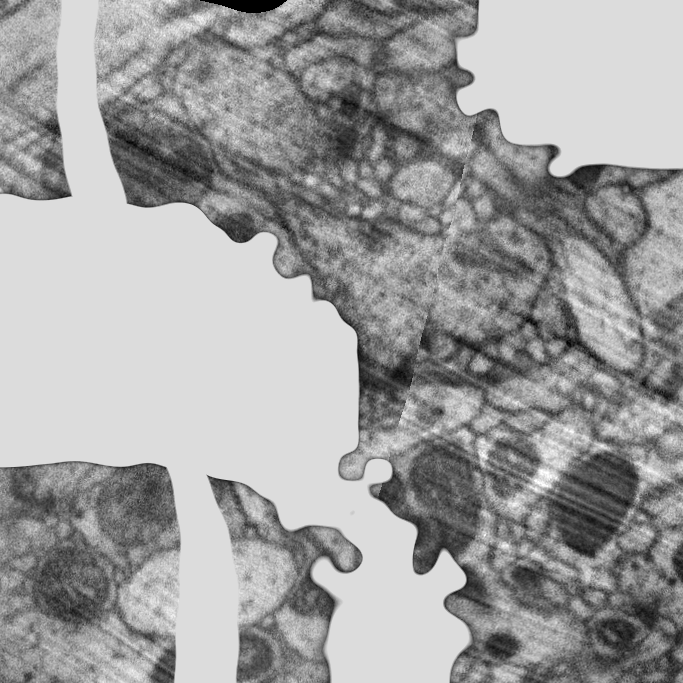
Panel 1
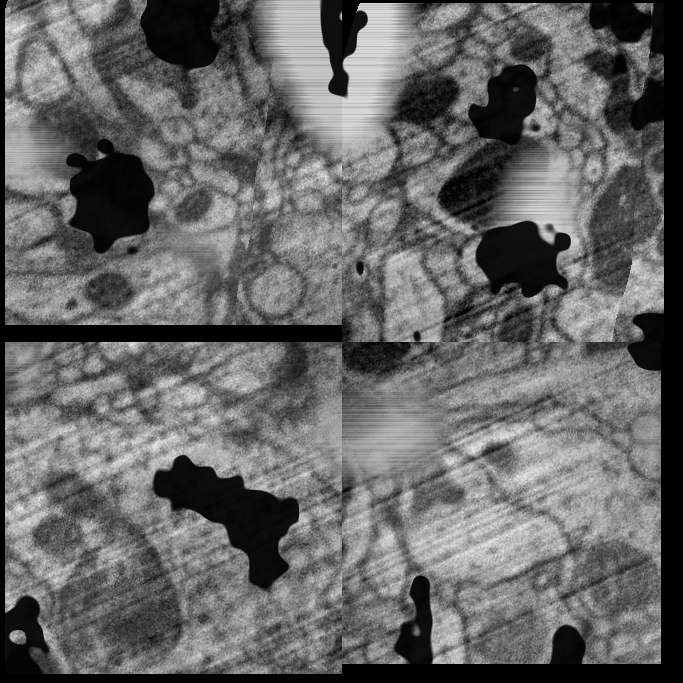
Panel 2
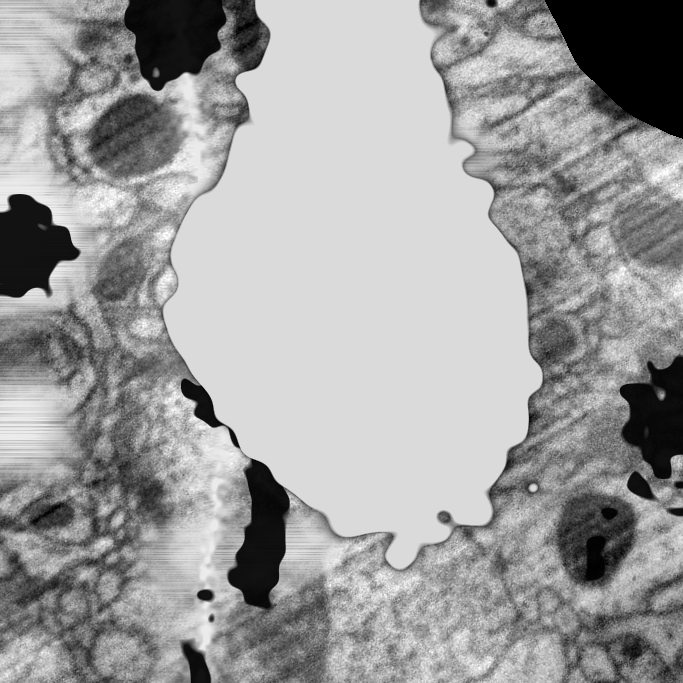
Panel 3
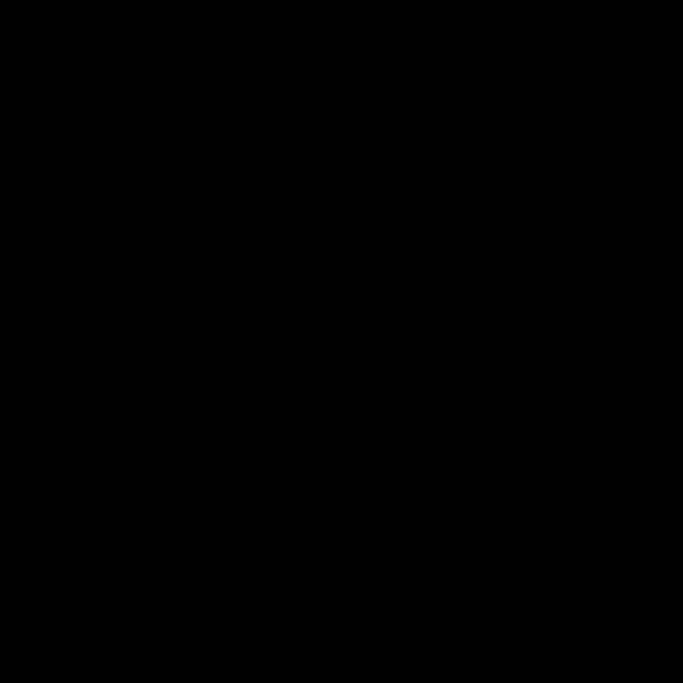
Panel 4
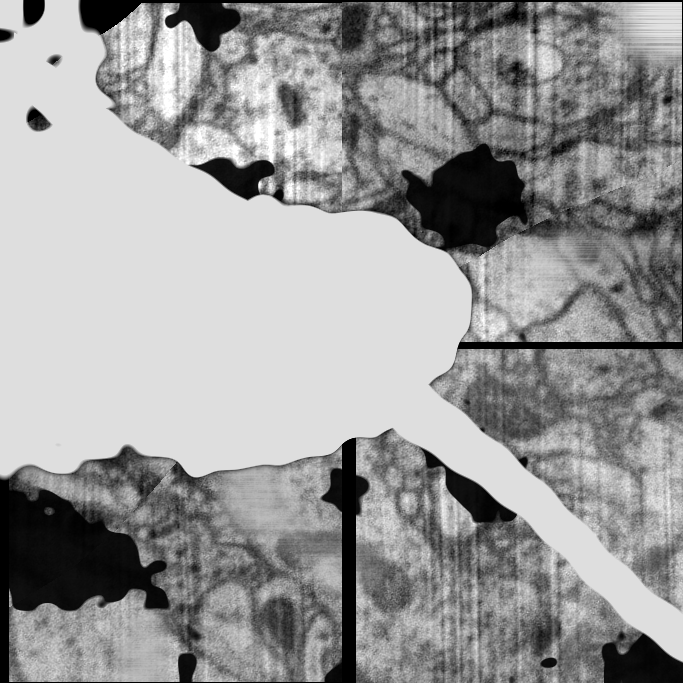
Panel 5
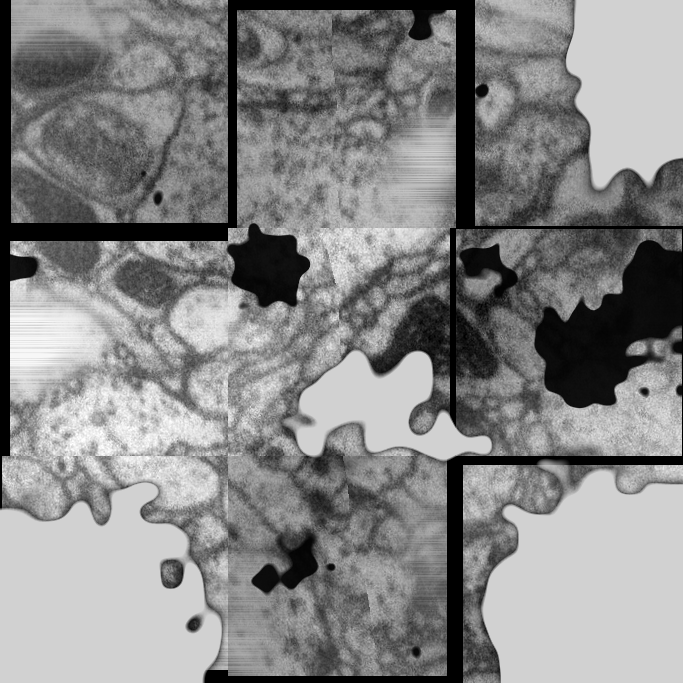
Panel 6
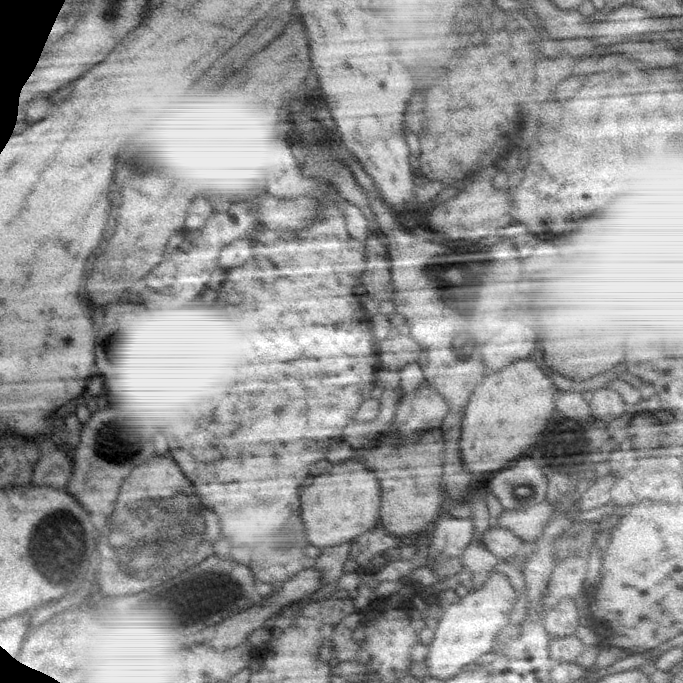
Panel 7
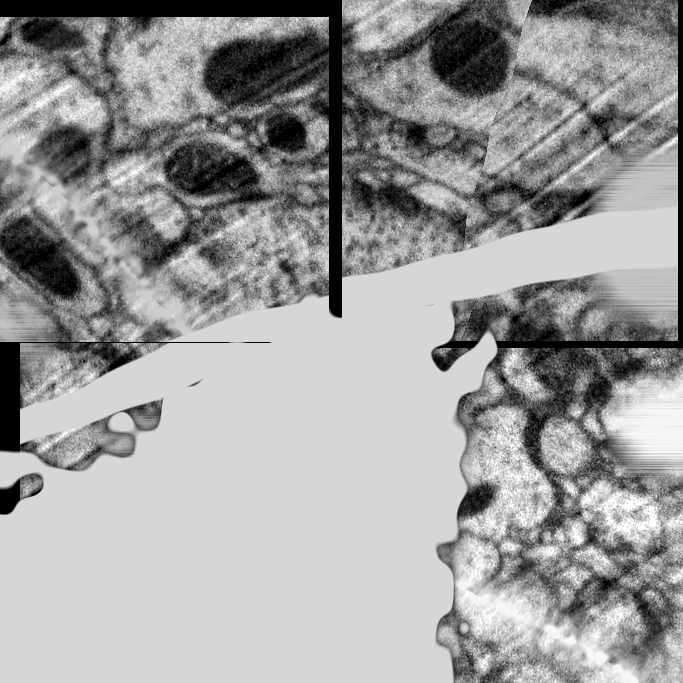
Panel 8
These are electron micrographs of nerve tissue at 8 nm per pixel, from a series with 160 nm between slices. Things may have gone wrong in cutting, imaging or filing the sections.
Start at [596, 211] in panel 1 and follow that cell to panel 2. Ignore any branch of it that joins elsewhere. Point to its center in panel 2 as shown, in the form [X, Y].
[43, 78]

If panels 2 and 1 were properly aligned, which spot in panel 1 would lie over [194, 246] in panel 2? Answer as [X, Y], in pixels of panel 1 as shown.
[430, 144]

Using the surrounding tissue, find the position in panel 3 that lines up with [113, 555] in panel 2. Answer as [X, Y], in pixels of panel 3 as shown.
[287, 591]

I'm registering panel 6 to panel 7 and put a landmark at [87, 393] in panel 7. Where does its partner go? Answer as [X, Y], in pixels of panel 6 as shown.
[192, 27]

